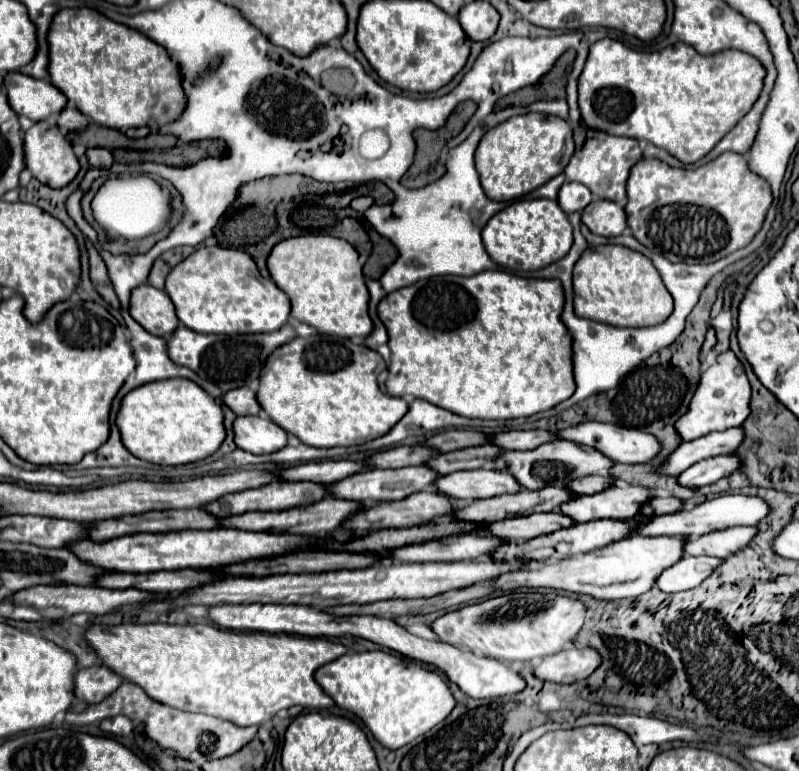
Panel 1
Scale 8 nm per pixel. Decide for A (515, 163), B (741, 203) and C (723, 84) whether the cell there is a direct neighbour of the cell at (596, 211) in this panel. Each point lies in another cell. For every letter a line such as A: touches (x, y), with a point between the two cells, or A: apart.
A: apart
B: touches (625, 218)
C: apart

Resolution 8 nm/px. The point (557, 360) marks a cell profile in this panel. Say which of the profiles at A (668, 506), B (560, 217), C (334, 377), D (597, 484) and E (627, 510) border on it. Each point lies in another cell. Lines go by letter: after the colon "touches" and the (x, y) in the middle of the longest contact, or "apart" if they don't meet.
A: apart
B: touches (508, 270)
C: touches (393, 395)
D: apart
E: apart

